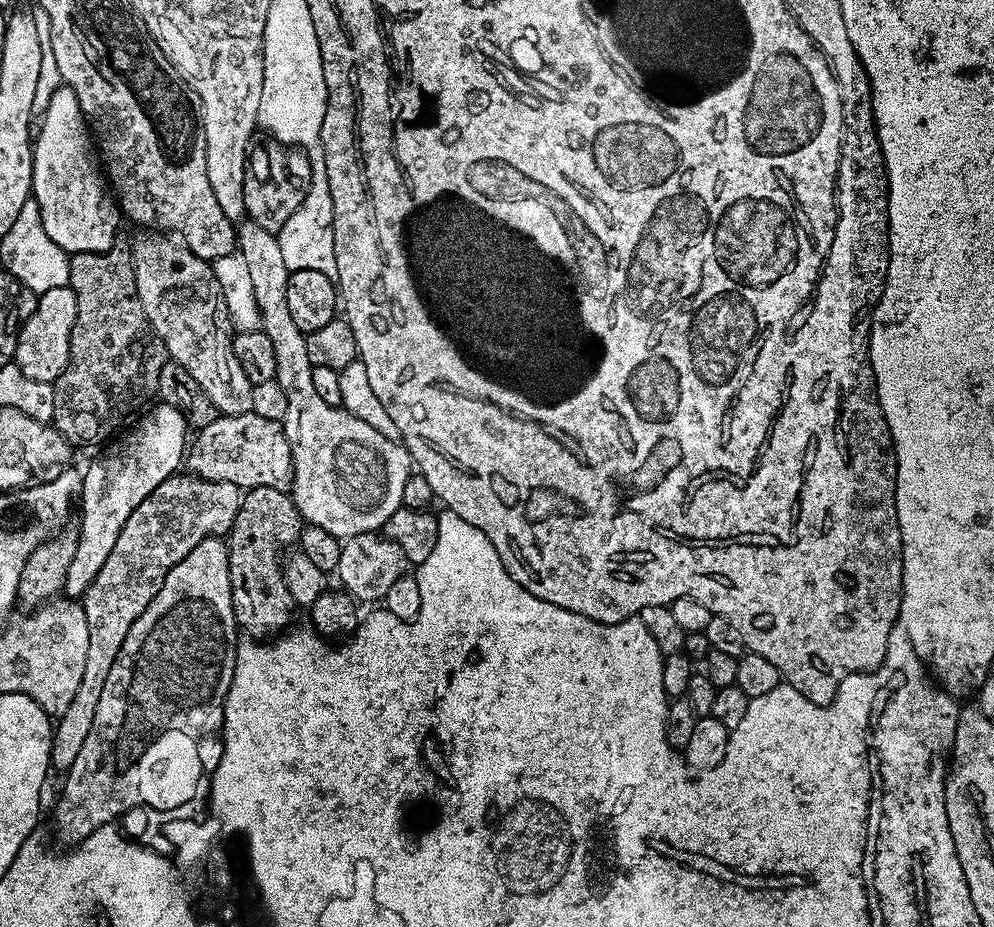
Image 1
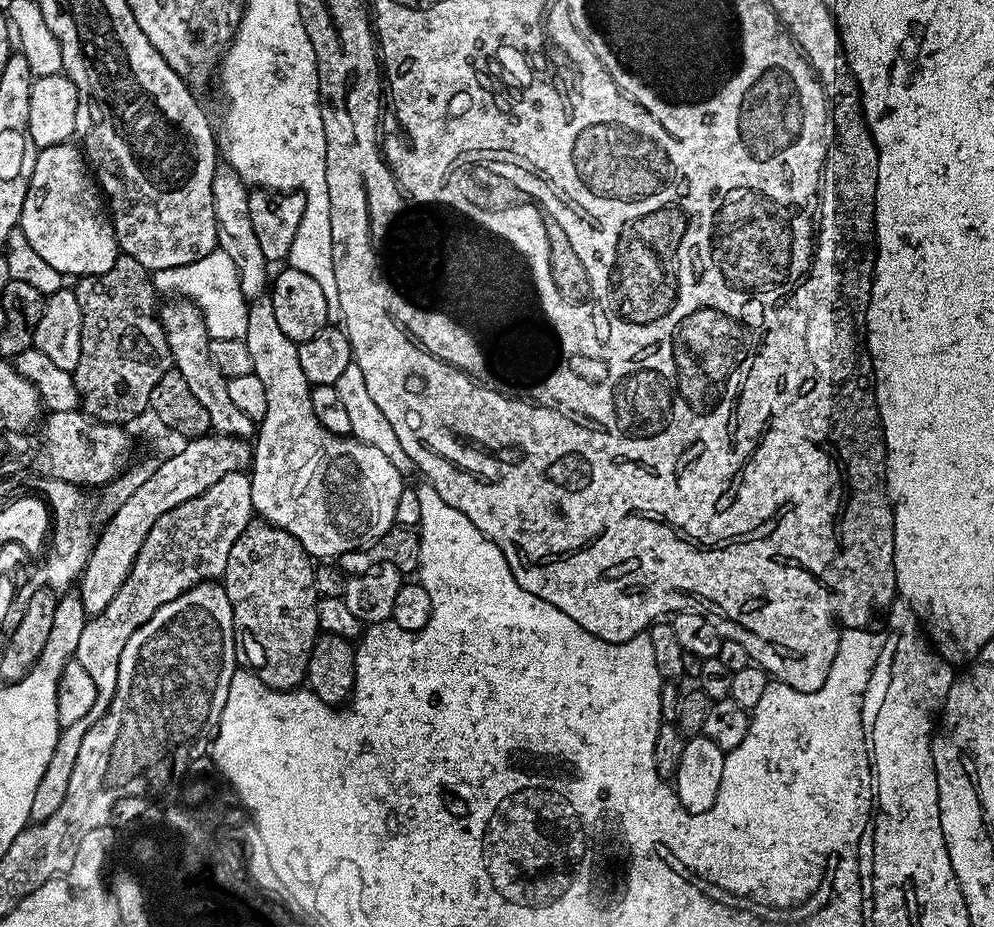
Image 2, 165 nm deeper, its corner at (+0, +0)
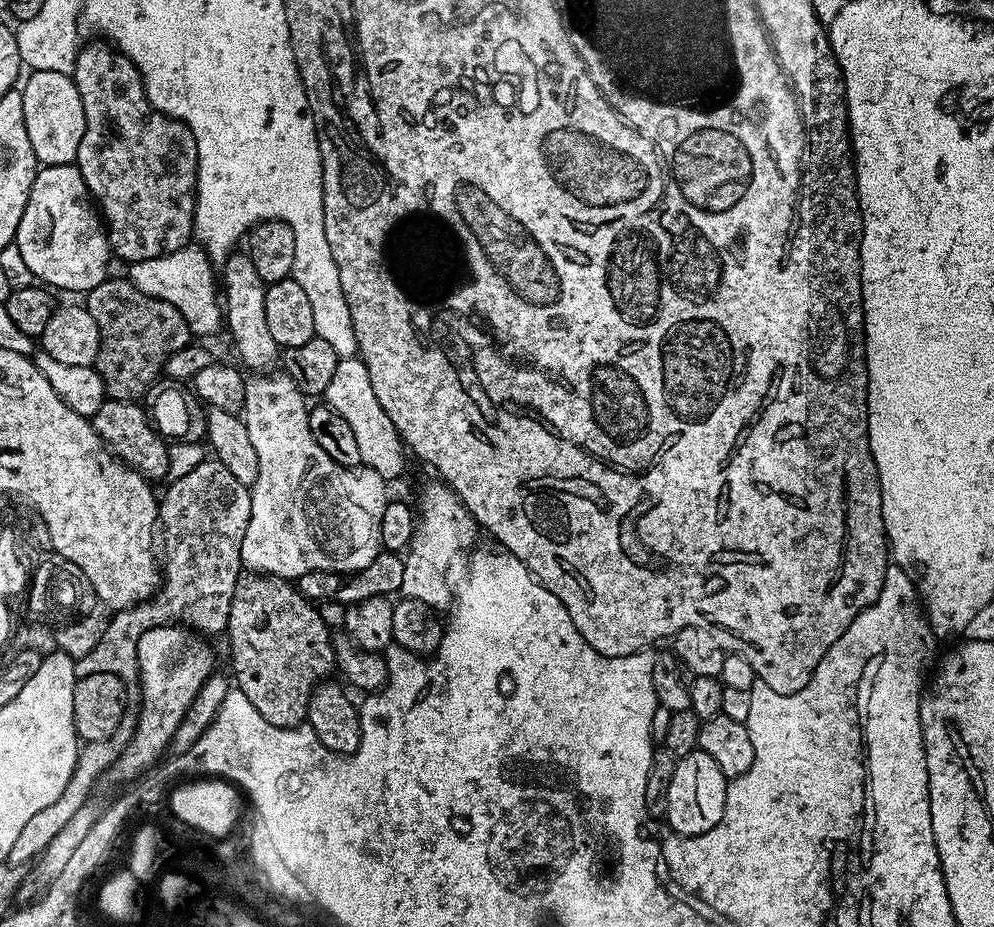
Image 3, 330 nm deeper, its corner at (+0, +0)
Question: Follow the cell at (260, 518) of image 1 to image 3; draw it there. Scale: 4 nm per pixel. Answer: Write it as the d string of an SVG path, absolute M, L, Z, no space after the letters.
M242 574L238 578L238 582L234 586L234 598L230 598L230 618L228 619L228 627L226 629L226 637L228 636L228 648L232 651L232 672L235 687L242 694L246 694L246 698L250 698L250 706L254 706L254 710L258 710L258 714L262 714L262 718L266 718L266 722L270 722L270 726L282 726L283 728L298 728L307 721L308 703L312 697L312 692L317 684L327 681L328 676L333 674L336 668L335 654L332 649L332 635L326 622L319 617L317 605L311 600L307 600L300 593L299 587L293 581L283 580L280 576L266 576L263 574Z

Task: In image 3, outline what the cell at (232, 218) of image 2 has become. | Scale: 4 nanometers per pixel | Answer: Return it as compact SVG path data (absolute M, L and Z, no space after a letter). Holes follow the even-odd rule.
M236 250L223 261L222 272L222 320L226 325L226 332L232 335L232 344L240 355L239 363L245 369L260 374L271 369L278 360L278 345L270 334L266 322L266 287L262 278L258 278L258 270L252 259L243 251ZM244 364L245 365L244 365ZM272 364L272 365L271 365ZM248 367L248 368L247 368Z

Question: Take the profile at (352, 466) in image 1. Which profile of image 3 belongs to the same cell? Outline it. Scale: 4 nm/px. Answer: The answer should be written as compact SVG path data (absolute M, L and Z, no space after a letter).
M282 370L252 374L245 379L242 419L258 454L258 478L250 485L250 522L246 538L242 538L240 562L249 573L280 576L293 582L299 581L302 574L310 574L310 570L351 574L370 566L382 550L382 510L386 510L390 499L389 485L377 472L363 466L342 466L314 442L308 425L310 408L304 404L306 398Z

